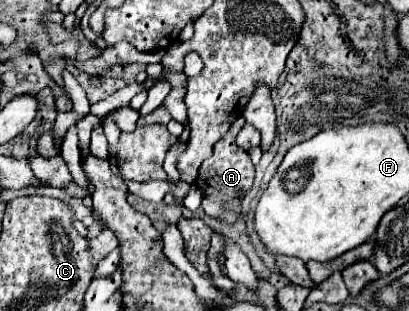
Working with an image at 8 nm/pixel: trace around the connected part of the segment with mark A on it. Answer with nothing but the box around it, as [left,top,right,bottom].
[196,116,254,225]

